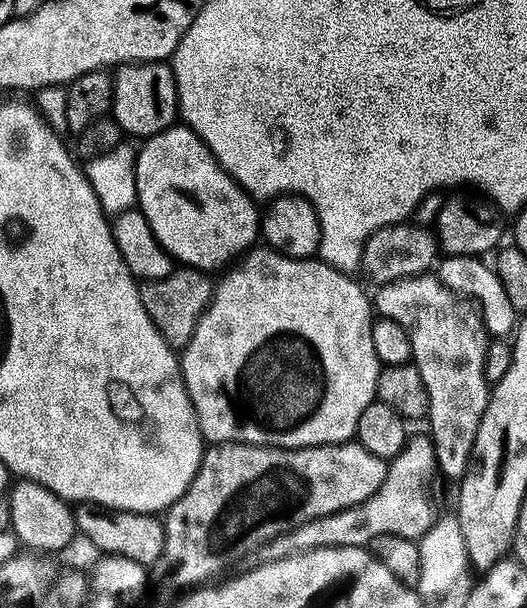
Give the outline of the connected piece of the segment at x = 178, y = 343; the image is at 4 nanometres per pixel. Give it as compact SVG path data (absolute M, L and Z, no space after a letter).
M176 266L161 280L146 280L140 284L142 306L146 306L150 322L154 322L162 338L166 338L166 342L174 350L182 350L190 342L202 314L208 309L214 291L214 280L208 276L211 275L199 268Z

